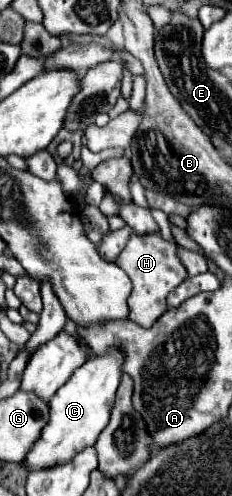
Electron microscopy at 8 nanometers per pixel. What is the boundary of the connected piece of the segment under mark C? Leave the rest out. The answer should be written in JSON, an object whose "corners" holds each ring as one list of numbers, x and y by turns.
{"corners":[[110,347,104,355,94,355,82,367,78,367,70,381,56,391,56,395,50,399,50,423,44,427,38,443,24,459,28,471,52,467,54,463,66,463,66,459,72,459,78,451,96,443,98,435,108,425,114,395,122,379,122,365,122,351,118,347]]}

